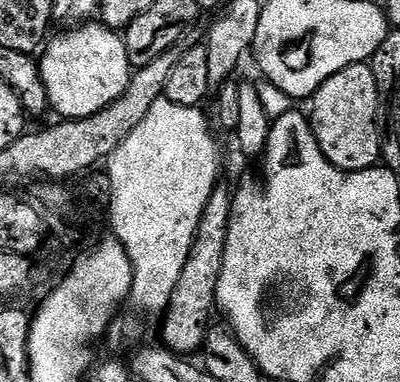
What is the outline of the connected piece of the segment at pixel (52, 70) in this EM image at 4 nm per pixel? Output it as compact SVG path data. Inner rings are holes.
M81 23L66 29L69 29L66 33L59 34L54 41L52 38L44 46L39 64L52 112L57 112L58 118L74 121L95 115L115 103L115 99L127 91L131 66L125 38L118 30L100 23Z

